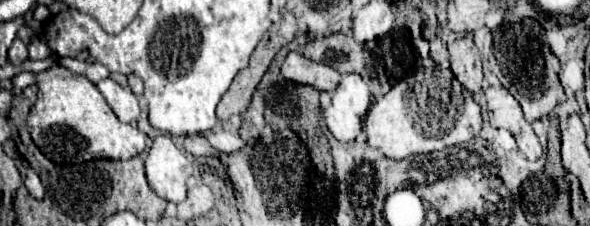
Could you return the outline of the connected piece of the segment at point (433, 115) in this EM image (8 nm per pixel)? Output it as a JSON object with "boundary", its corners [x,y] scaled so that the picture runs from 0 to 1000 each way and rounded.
{"boundary":[[[722,257],[715,274],[702,354],[695,354],[695,363],[678,354],[671,381],[664,381],[664,398],[658,416],[641,434],[627,469],[620,531],[617,531],[617,584],[624,602],[624,637],[631,655],[644,664],[661,708],[681,708],[681,699],[692,699],[698,681],[725,681],[736,664],[759,655],[763,611],[766,611],[766,646],[786,637],[797,611],[803,611],[814,584],[814,566],[817,566],[814,469],[800,442],[800,416],[769,345],[766,310],[759,310],[759,301],[746,310],[732,257]]]}

